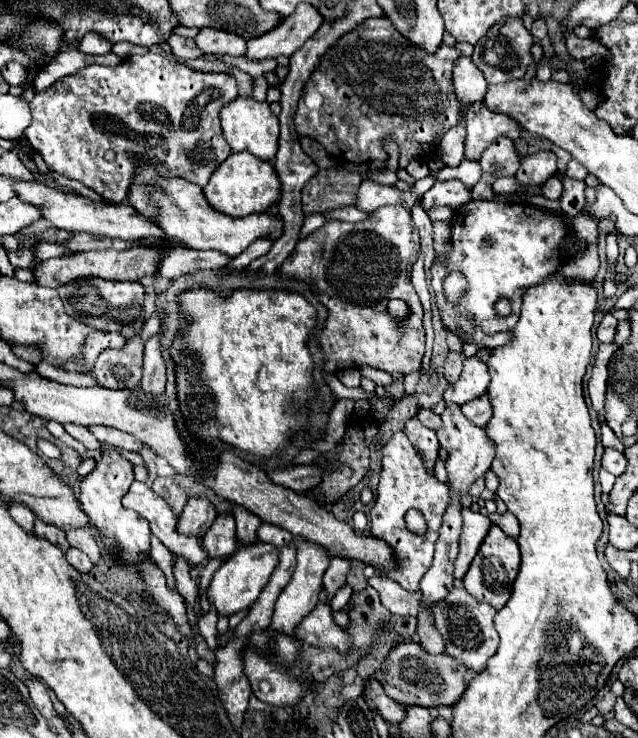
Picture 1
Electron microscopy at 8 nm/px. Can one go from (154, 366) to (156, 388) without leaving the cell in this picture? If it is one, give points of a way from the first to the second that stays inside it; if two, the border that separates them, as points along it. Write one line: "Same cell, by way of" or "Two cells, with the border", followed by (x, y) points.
Same cell, by way of (158, 374)

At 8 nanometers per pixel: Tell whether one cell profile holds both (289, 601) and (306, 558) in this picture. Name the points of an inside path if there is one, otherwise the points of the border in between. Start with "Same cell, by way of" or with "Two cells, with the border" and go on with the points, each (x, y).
Same cell, by way of (299, 601), (302, 580)

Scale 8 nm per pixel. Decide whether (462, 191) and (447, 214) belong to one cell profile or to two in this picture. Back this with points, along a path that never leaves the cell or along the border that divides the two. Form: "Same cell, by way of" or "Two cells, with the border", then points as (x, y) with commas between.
Two cells, with the border (426, 210), (432, 209), (434, 207), (444, 206), (450, 206), (454, 209)

